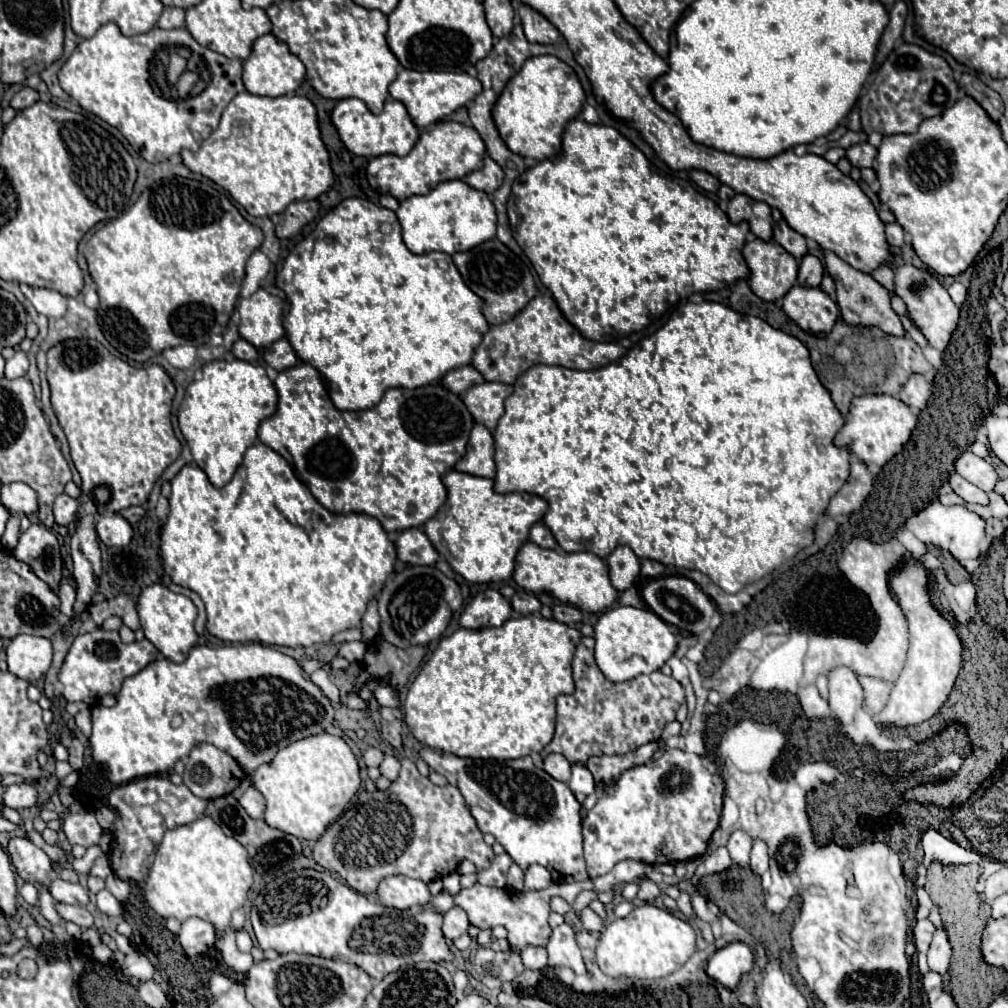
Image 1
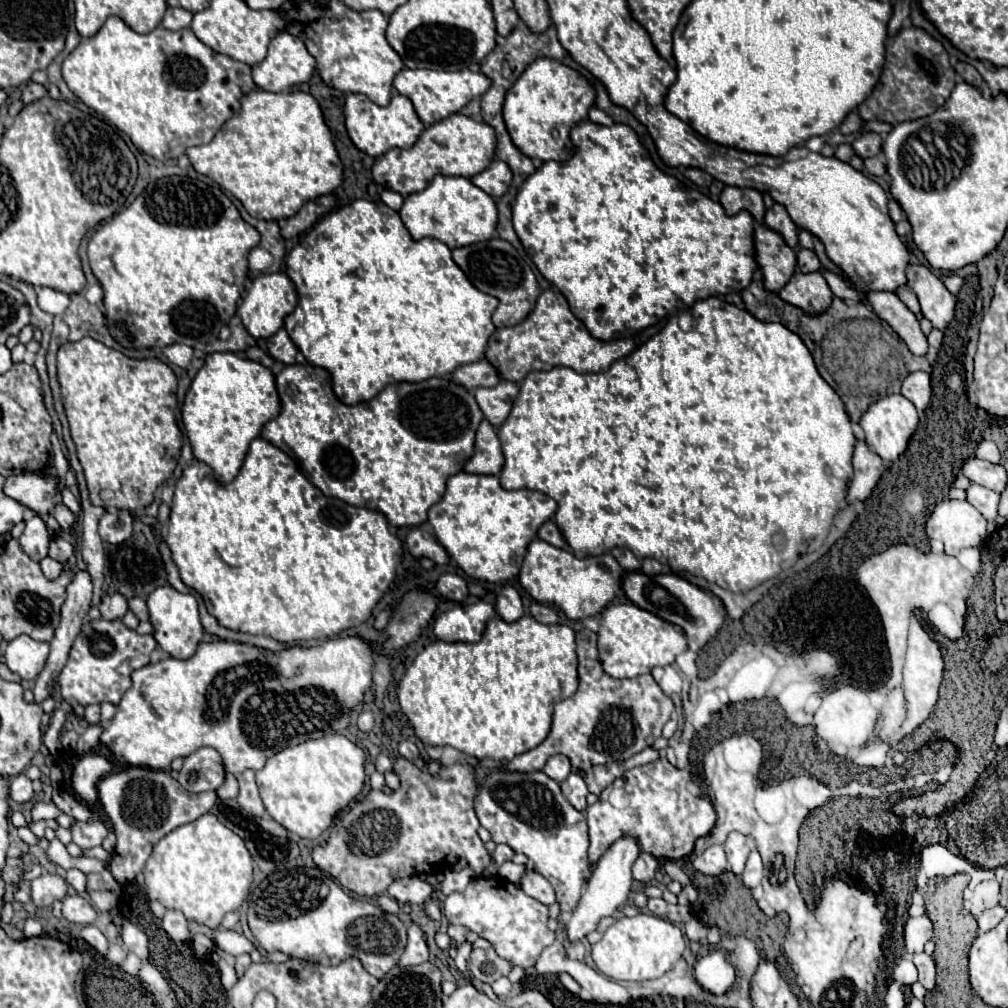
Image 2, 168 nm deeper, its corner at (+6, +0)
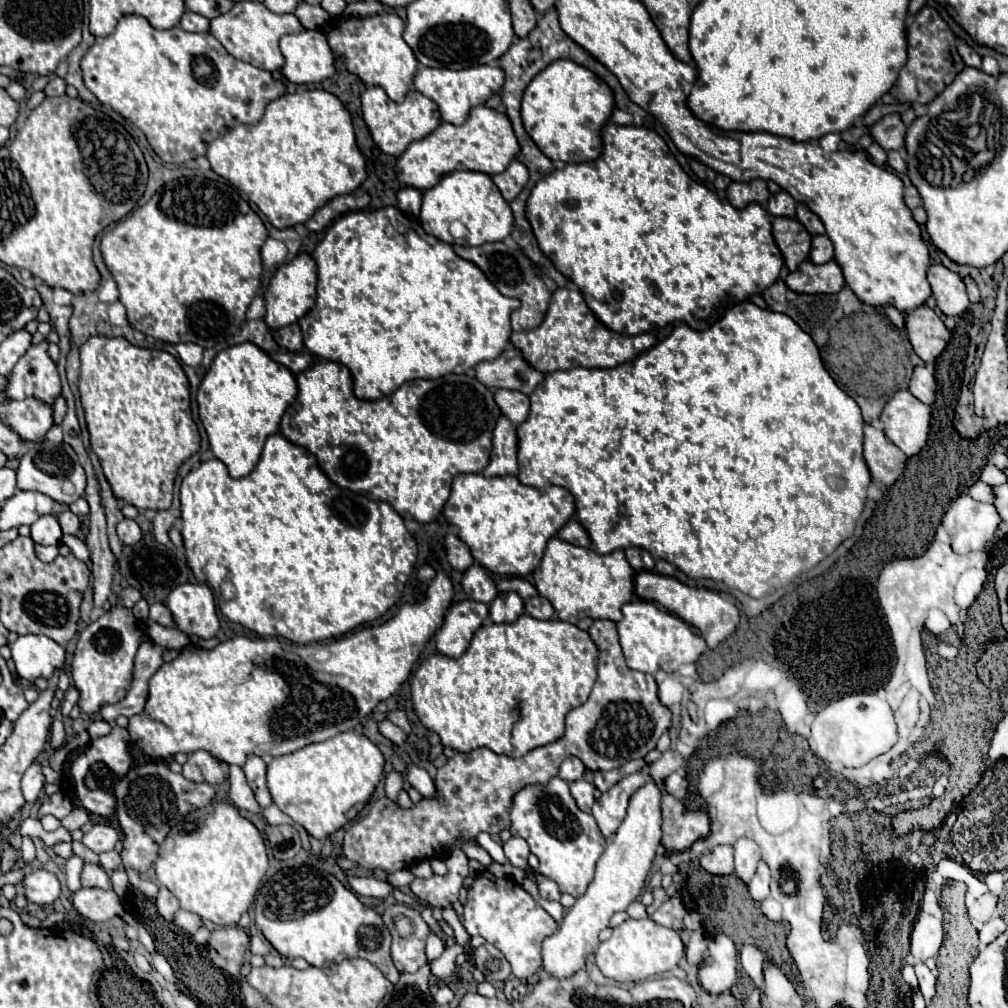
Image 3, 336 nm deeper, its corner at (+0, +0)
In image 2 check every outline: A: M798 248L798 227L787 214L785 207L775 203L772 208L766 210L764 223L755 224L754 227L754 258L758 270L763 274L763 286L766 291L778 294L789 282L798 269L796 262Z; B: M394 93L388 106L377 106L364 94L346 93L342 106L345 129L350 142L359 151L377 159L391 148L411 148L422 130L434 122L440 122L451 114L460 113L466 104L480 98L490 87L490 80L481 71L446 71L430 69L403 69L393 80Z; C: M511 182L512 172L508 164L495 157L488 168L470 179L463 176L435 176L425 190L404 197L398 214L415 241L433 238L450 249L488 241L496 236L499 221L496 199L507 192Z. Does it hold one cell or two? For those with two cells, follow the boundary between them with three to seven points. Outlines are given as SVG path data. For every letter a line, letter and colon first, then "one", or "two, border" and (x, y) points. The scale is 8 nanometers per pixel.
A: two, border (763, 224), (776, 231), (787, 245), (795, 249)
B: two, border (395, 92), (404, 95), (410, 101), (418, 119), (426, 125)
C: two, border (470, 179), (474, 185), (479, 186), (495, 199)

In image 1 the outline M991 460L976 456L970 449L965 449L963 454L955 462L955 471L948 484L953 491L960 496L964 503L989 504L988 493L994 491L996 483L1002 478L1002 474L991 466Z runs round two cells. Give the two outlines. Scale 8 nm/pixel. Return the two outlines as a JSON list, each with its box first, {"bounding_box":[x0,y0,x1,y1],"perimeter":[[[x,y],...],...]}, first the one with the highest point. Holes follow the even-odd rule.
[{"bounding_box":[955,449,1002,493],"perimeter":[[[965,449],[963,454],[955,462],[955,471],[960,477],[965,478],[971,484],[974,484],[985,493],[994,491],[996,483],[1002,478],[1002,474],[991,466],[991,460],[986,460],[976,456],[970,449]]]},{"bounding_box":[948,473,989,506],"perimeter":[[[954,473],[948,478],[948,484],[950,484],[953,491],[964,500],[964,503],[979,504],[981,506],[987,506],[987,504],[989,504],[988,493],[971,484],[971,482],[968,482],[965,478],[960,477],[959,473]]]}]

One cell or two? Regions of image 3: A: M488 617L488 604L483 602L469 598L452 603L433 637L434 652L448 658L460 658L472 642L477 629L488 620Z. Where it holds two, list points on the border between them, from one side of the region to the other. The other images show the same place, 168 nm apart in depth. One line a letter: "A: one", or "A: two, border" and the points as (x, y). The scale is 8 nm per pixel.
A: one

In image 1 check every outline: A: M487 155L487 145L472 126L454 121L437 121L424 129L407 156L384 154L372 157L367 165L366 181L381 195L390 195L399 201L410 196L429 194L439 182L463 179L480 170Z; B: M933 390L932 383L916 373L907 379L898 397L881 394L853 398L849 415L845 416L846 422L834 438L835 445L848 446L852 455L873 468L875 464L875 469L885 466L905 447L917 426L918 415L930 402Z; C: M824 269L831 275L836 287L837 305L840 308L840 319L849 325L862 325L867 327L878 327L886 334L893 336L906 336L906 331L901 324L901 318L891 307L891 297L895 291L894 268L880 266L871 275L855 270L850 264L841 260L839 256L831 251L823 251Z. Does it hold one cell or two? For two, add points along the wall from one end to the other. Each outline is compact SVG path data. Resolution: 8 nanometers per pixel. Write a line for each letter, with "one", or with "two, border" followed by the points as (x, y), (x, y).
A: one
B: two, border (897, 397), (906, 403), (917, 415)
C: two, border (869, 275), (874, 277), (892, 293)

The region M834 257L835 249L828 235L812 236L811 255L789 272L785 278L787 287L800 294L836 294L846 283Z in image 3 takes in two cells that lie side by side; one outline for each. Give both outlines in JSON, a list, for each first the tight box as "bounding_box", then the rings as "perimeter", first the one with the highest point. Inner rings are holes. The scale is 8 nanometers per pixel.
[{"bounding_box":[811,234,835,264],"perimeter":[[[826,234],[812,236],[811,262],[823,264],[830,262],[835,257],[833,242]]]},{"bounding_box":[785,258,845,294],"perimeter":[[[810,258],[799,263],[799,267],[789,272],[785,283],[794,292],[800,294],[836,294],[845,283],[841,266],[830,260],[823,264],[815,264]]]}]

